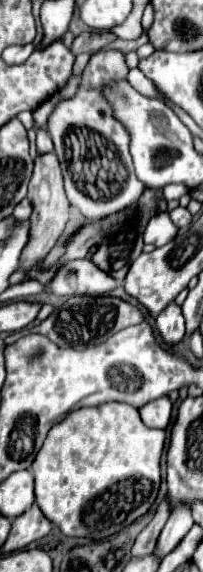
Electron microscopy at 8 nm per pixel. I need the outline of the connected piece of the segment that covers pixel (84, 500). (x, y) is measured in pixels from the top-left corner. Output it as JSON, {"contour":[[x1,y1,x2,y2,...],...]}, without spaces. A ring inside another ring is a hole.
{"contour":[[108,402,94,408,72,410,62,422,50,428,50,434,34,460,32,474,36,480,36,504,56,524,64,536,90,536,94,540,108,538,124,526,136,522,154,504,160,488,160,460,164,452,166,432,148,428,140,412,122,402]]}

